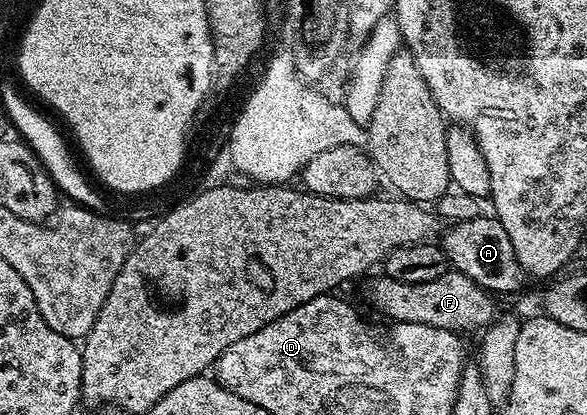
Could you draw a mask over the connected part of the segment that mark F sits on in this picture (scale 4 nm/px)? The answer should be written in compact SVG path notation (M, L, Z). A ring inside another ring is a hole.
M450 271L439 275L439 279L431 279L427 283L399 283L395 279L384 275L378 275L369 285L369 301L385 317L390 317L390 322L396 323L427 323L431 327L443 327L454 331L461 329L484 330L486 325L490 325L495 316L493 310L494 298L489 290L479 287L462 273Z

